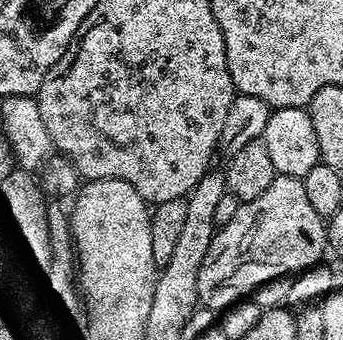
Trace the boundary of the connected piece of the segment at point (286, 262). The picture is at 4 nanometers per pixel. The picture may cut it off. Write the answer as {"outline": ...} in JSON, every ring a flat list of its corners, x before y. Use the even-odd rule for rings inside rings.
{"outline":[[277,175,274,181,270,181,270,189,266,189,262,197,241,203,238,213,222,224,210,241,210,249,206,249,206,257,202,257,202,269,198,269,199,306,220,313,241,299,253,299,261,305,279,304,286,295,285,281,308,267,317,266,323,260,320,258,324,251,326,255,327,247,325,216,320,215,314,205,310,205,303,179]]}

